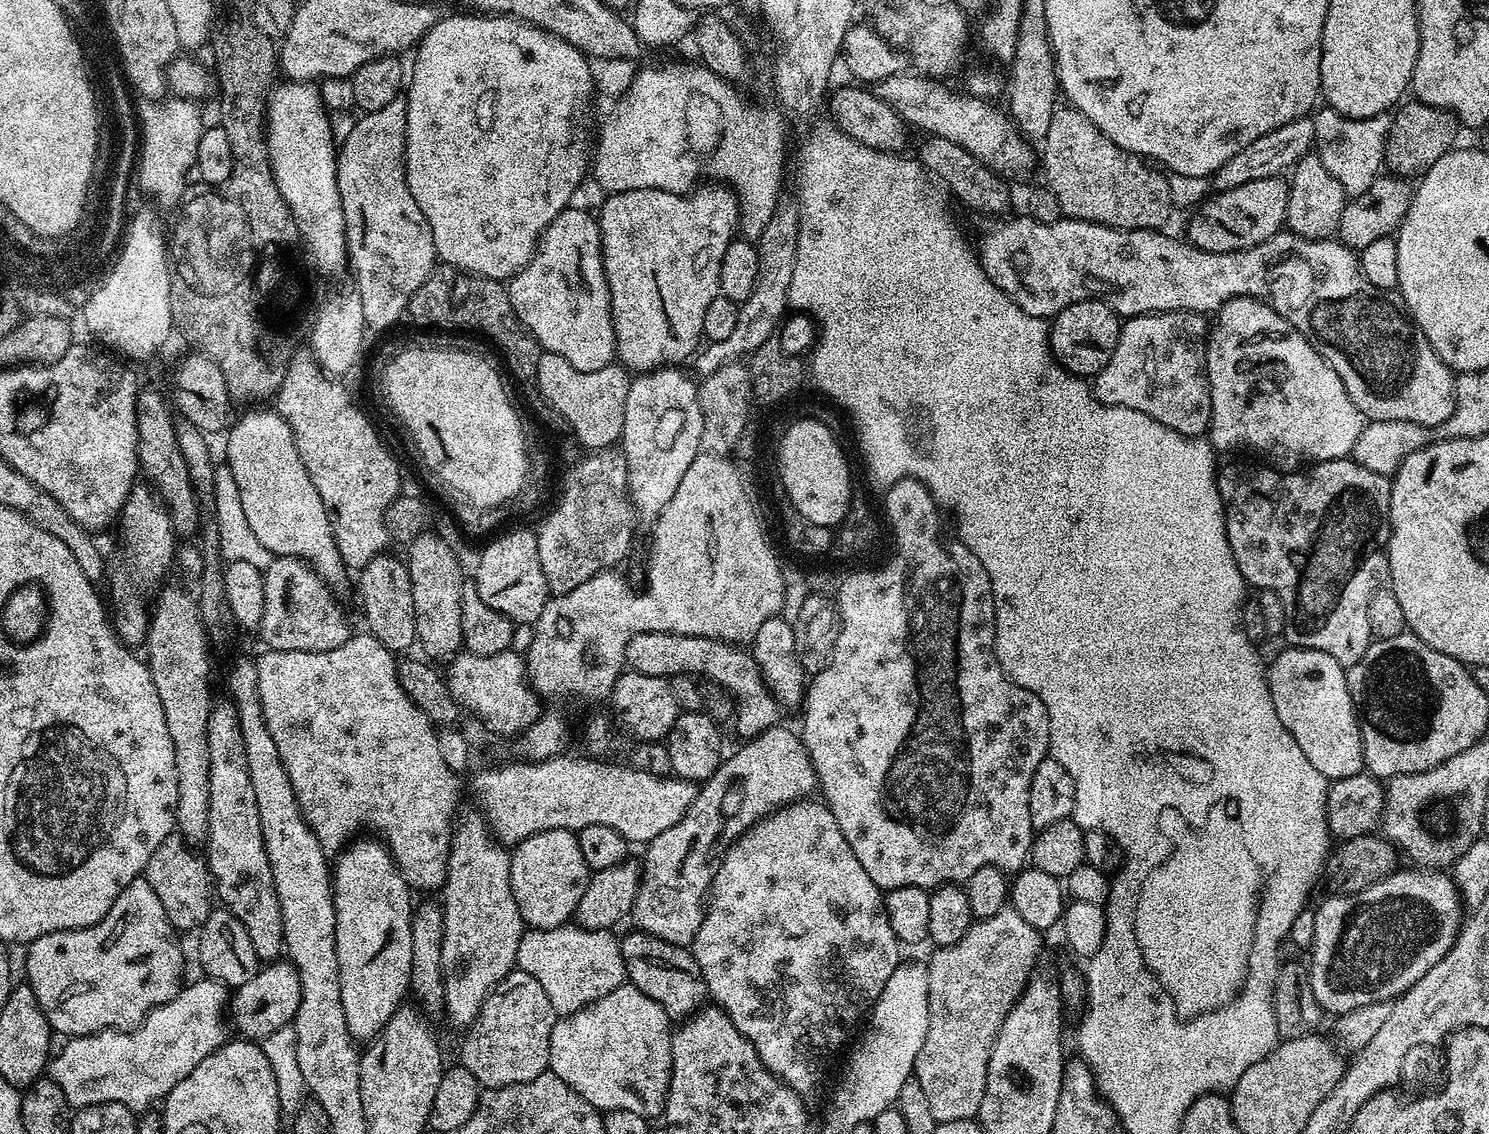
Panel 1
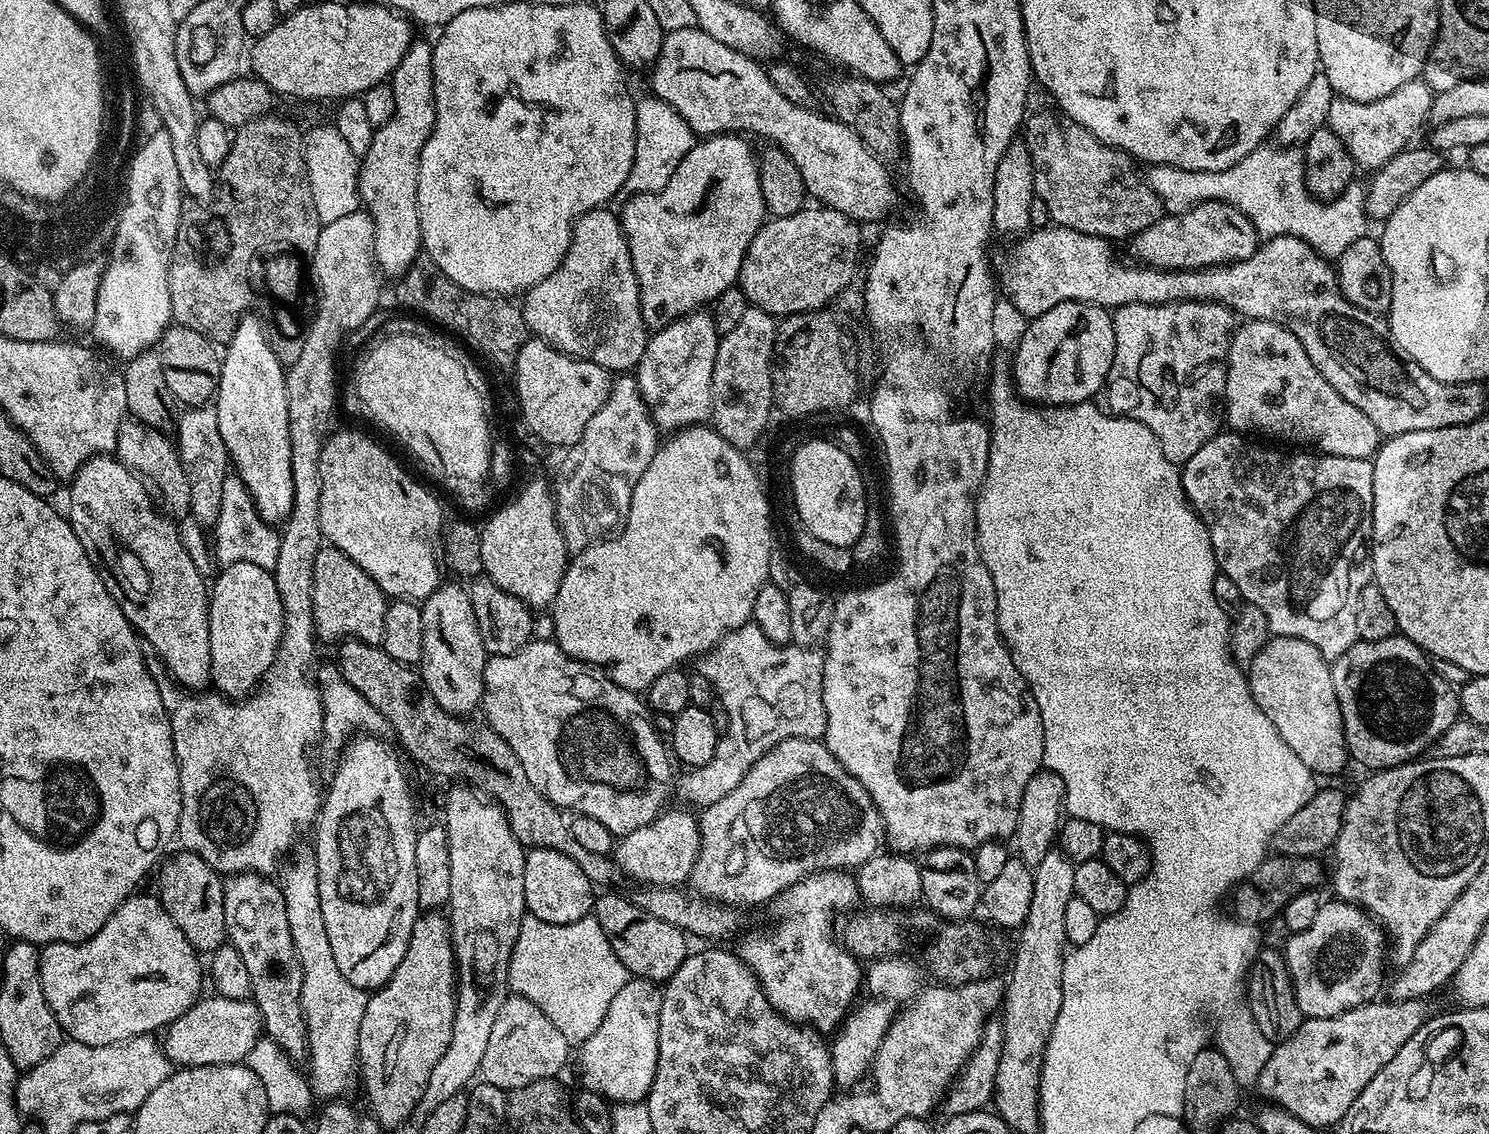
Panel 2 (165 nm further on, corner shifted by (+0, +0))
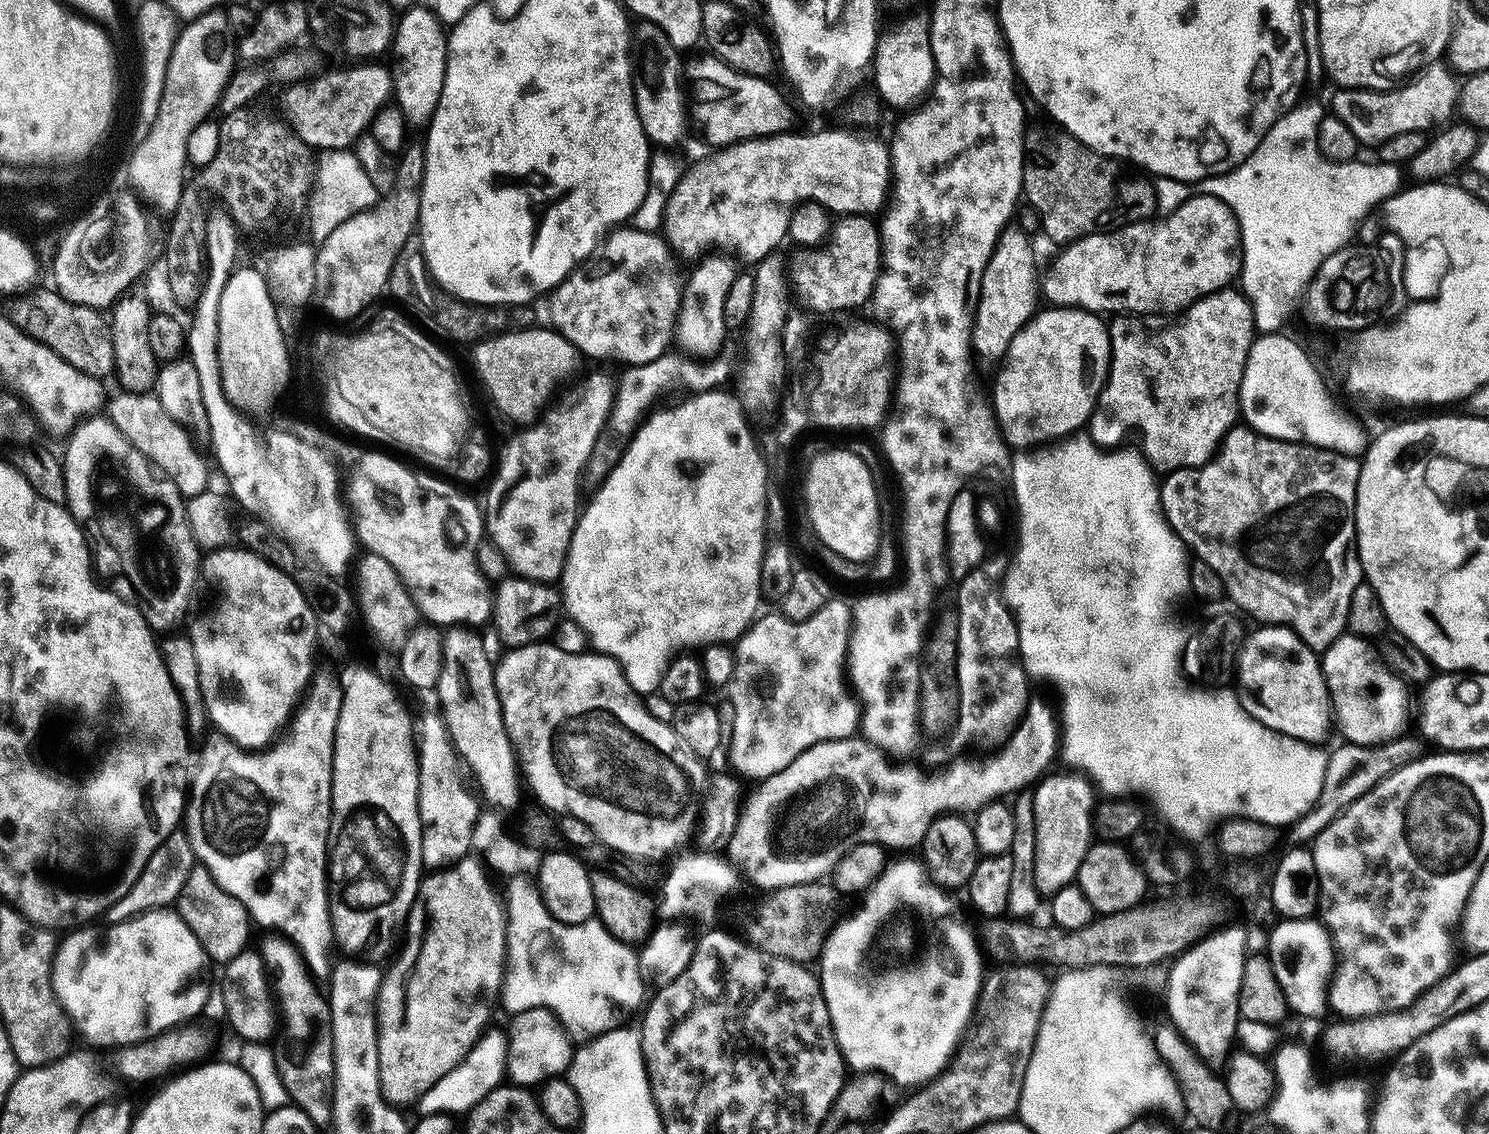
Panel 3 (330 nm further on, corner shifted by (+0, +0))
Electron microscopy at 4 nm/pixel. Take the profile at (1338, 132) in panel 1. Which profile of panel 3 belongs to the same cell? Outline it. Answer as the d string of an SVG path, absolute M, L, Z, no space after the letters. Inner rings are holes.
M1433 62L1427 65L1415 78L1387 90L1340 88L1332 96L1331 111L1338 118L1342 118L1342 122L1346 122L1346 126L1350 126L1350 130L1354 130L1354 138L1358 138L1361 145L1364 146L1368 146L1368 144L1369 146L1381 144L1386 142L1386 138L1394 138L1403 132L1427 133L1429 131L1428 127L1431 124L1444 126L1453 119L1454 113L1458 108L1460 89L1462 87L1461 81L1459 79L1456 81L1456 79L1458 79L1457 73L1447 63Z

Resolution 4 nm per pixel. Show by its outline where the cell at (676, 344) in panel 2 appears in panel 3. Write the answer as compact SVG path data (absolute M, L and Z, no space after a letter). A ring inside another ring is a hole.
M703 260L699 261L701 264L693 270L692 277L689 280L687 277L683 285L675 339L678 344L680 340L685 353L696 358L712 358L724 344L726 329L722 318L722 302L726 302L726 293L738 275L738 268L732 264L715 264L712 260Z

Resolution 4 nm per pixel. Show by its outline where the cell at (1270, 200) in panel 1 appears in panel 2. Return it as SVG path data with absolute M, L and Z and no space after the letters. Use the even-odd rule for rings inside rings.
M1202 202L1177 216L1161 216L1154 226L1142 230L1134 238L1135 259L1149 268L1186 270L1215 268L1218 264L1233 264L1250 258L1258 247L1256 228L1246 214L1226 202Z

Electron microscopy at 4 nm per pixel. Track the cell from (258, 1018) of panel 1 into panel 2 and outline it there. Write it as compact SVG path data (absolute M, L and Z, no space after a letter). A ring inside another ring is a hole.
M215 994L206 996L197 999L196 1003L190 1006L190 1010L186 1010L186 1014L182 1014L174 1023L163 1029L162 1047L168 1059L180 1068L247 1061L250 1050L254 1050L254 1042L262 1039L258 1006L250 998L231 1000Z

